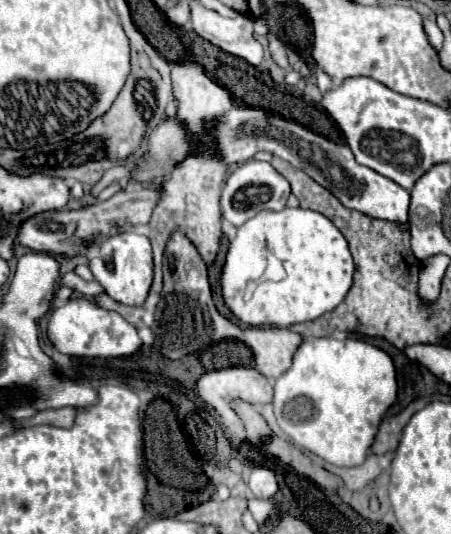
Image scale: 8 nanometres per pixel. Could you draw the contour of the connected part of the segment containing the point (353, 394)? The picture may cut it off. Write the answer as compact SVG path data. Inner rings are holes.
M312 338L302 342L292 368L276 380L272 404L278 426L300 448L334 466L360 466L396 396L396 368L384 350L358 338Z

